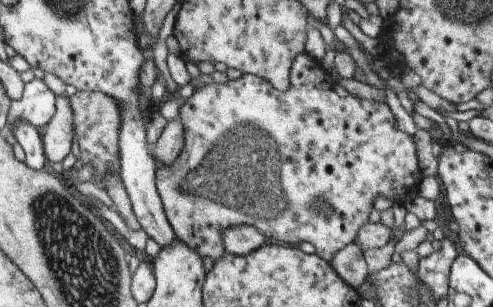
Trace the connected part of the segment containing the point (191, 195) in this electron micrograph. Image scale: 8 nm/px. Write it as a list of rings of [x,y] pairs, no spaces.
[[[305,52],[299,54],[292,62],[290,86],[284,92],[276,90],[268,80],[248,73],[243,73],[238,80],[228,80],[226,84],[214,81],[203,85],[187,98],[179,110],[180,122],[182,122],[185,134],[184,148],[182,148],[180,156],[170,166],[164,166],[162,162],[155,162],[155,184],[168,222],[172,225],[176,238],[182,240],[188,248],[196,250],[202,259],[218,260],[227,251],[222,242],[222,230],[226,230],[230,226],[246,224],[258,228],[268,242],[294,246],[312,244],[316,248],[317,255],[322,256],[330,263],[336,252],[356,241],[358,231],[370,220],[369,215],[374,209],[377,197],[392,199],[394,203],[397,201],[405,203],[418,196],[418,186],[424,176],[418,166],[414,138],[400,128],[396,128],[396,118],[390,110],[390,106],[386,101],[378,102],[352,95],[340,97],[336,93],[335,83],[331,77],[320,66],[320,62],[310,58],[309,54]]]

